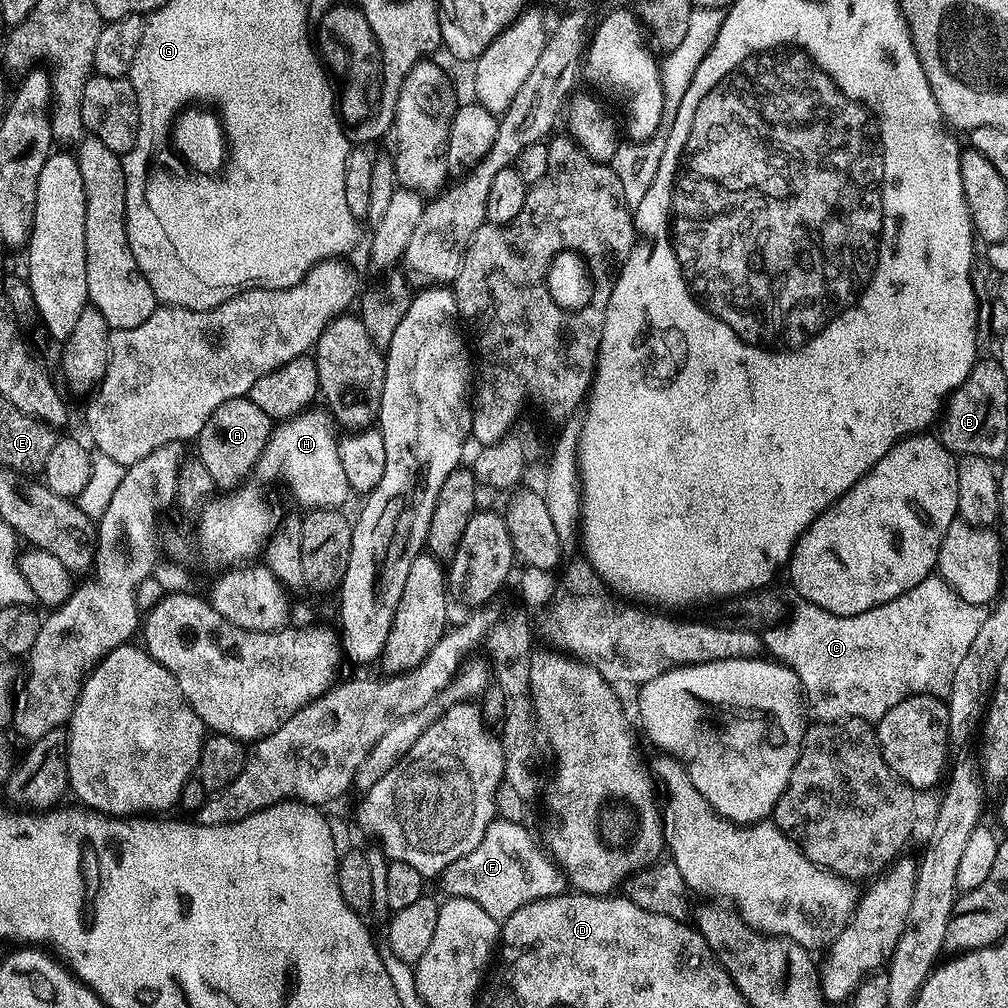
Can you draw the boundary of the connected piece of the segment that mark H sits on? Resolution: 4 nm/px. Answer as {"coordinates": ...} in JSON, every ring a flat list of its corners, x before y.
{"coordinates":[[305,410,296,416,277,423,259,459,254,476,262,483,280,479,288,487,288,492,301,504,301,509,339,509,350,497,346,474,342,471,340,440,337,425,327,411]]}

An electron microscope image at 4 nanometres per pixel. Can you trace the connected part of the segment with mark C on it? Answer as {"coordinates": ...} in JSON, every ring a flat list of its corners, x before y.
{"coordinates":[[933,574,918,582,914,590,906,590,906,594,882,606,874,606,853,616,835,616,822,610,822,606,814,606,809,600,800,600,793,608,791,605,787,619,769,627,762,639,765,649,777,661,794,670,807,707,811,715,812,712,816,715,813,717,817,721,859,718,879,722,886,710,898,706,898,702,907,696,947,697,954,670,958,670,962,658,966,658,966,650,970,650,988,613,985,605,966,602,966,598,958,595,939,575]]}

